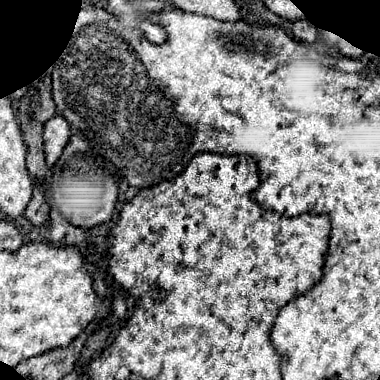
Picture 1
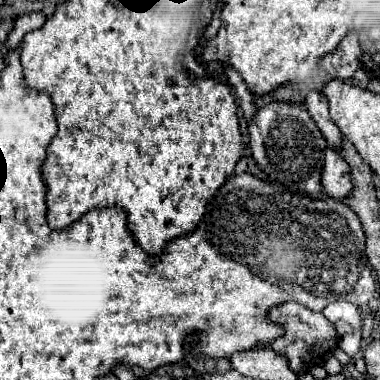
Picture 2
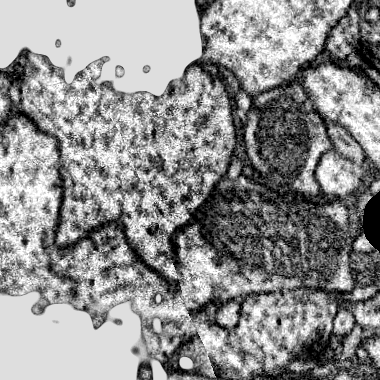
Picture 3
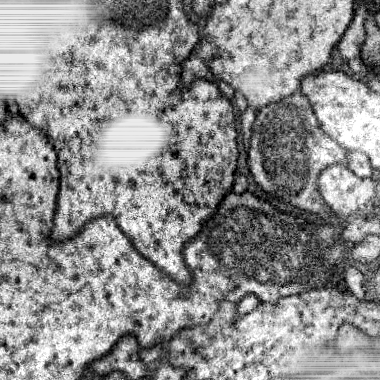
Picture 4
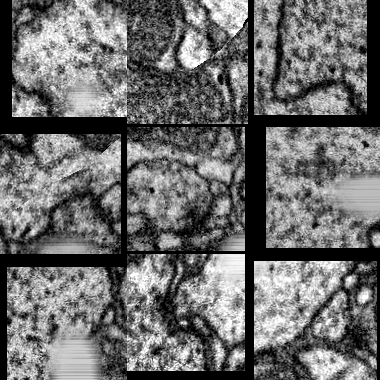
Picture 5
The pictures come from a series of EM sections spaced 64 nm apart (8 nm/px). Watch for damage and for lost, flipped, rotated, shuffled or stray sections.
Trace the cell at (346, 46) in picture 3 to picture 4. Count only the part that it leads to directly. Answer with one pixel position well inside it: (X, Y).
(349, 46)

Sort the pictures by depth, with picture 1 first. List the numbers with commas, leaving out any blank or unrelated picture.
1, 2, 5, 3, 4

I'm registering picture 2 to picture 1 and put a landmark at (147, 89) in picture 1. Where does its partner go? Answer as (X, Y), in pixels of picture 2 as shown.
(274, 260)

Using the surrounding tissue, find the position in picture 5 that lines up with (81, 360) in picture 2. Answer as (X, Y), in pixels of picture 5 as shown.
(338, 230)

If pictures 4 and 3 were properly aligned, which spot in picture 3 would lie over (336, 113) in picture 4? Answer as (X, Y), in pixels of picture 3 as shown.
(331, 102)

